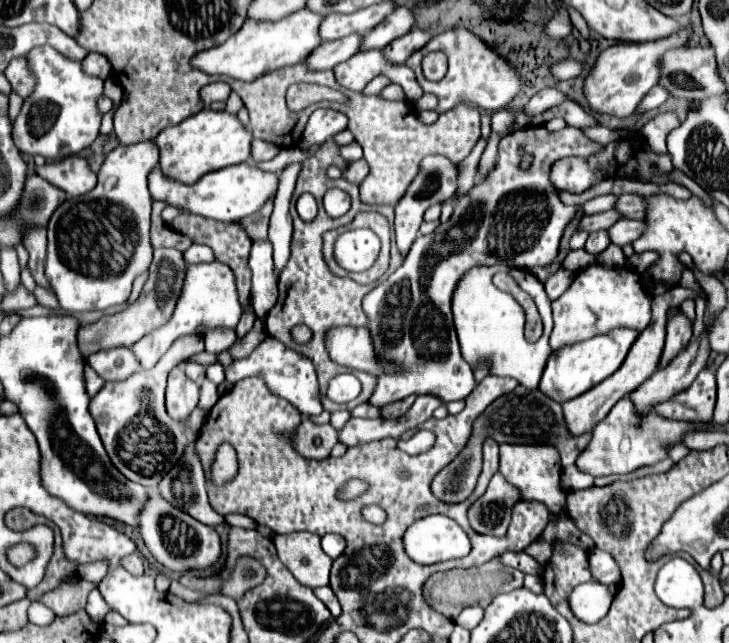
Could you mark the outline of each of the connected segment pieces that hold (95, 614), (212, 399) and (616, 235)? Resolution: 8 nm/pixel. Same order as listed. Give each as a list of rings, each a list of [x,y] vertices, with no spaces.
[[[96,588],[96,590],[92,590],[92,592],[90,592],[85,610],[93,622],[101,624],[104,621],[105,616],[112,609],[110,608],[110,604],[102,598],[100,590]]]
[[[202,374],[202,382],[200,382],[200,408],[202,410],[210,410],[216,404],[216,386],[214,382],[208,382],[208,378]]]
[[[620,218],[616,224],[612,224],[608,228],[608,238],[616,246],[626,246],[626,244],[632,244],[636,238],[640,238],[642,232],[644,232],[644,222],[642,220]]]

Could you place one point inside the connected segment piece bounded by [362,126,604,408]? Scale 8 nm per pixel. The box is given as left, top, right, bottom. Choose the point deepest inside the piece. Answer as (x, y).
(516, 218)

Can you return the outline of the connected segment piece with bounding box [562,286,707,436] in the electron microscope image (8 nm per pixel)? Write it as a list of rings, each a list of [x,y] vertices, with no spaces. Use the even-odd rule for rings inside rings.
[[[676,286],[660,296],[652,296],[652,322],[638,334],[636,342],[632,344],[626,360],[622,362],[620,370],[616,370],[608,380],[602,380],[598,386],[590,388],[588,392],[576,396],[574,400],[568,400],[562,404],[562,410],[564,410],[564,420],[566,420],[566,430],[570,436],[578,436],[578,434],[584,434],[584,432],[590,432],[608,412],[610,408],[620,400],[624,398],[626,394],[630,394],[632,390],[636,390],[642,382],[646,382],[658,368],[658,360],[660,360],[660,354],[664,350],[664,338],[666,338],[666,312],[670,306],[680,306],[686,299],[696,300],[698,296],[704,296],[707,299],[706,294],[701,290],[700,292],[694,292],[690,288],[682,288],[682,286]]]

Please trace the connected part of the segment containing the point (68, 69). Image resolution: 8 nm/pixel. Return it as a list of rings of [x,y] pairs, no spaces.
[[[50,46],[34,48],[26,58],[30,60],[30,68],[38,78],[38,84],[32,96],[24,100],[14,122],[12,138],[16,148],[32,156],[42,154],[50,162],[82,152],[96,140],[100,130],[102,116],[96,108],[96,100],[102,94],[104,82],[100,78],[86,76],[80,68],[80,62],[64,58]]]

